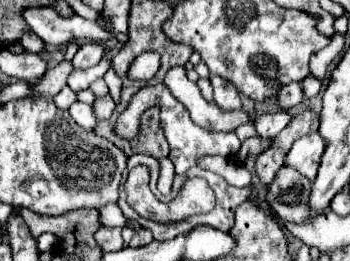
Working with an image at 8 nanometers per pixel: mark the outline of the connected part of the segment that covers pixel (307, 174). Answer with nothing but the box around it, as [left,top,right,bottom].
[286,136,324,182]

